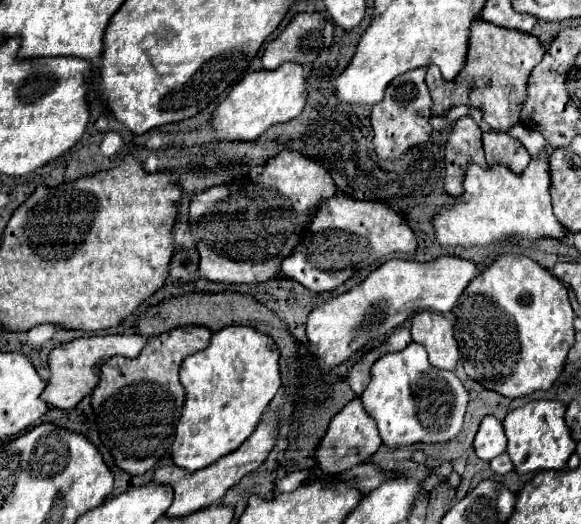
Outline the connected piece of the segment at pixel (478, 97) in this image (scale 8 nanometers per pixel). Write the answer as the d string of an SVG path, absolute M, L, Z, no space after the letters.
M474 21L470 29L468 59L460 75L454 81L446 81L436 67L428 67L426 83L434 101L434 115L446 115L456 103L464 101L474 109L480 109L494 131L508 131L516 125L516 107L526 99L528 75L544 53L544 45L530 33L504 29L488 21Z

